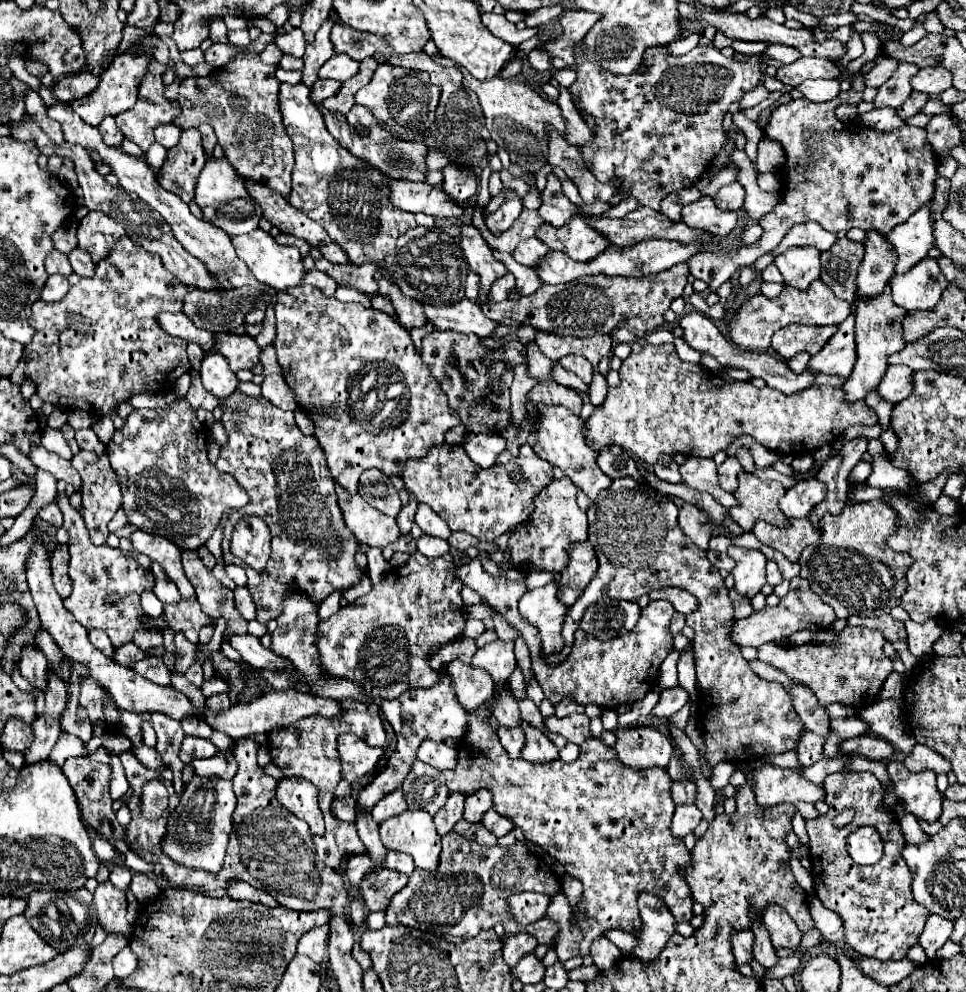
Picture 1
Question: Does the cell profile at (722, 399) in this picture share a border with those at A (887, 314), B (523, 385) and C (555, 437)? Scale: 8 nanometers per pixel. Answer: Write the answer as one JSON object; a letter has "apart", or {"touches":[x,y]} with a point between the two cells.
{"A":{"touches":[846,402]},"B":"apart","C":{"touches":[584,439]}}

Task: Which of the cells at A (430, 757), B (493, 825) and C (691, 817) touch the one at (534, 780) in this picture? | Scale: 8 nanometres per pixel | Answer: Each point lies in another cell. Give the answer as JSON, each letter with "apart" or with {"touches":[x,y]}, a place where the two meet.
{"A":{"touches":[457,759]},"B":{"touches":[504,816]},"C":{"touches":[670,826]}}

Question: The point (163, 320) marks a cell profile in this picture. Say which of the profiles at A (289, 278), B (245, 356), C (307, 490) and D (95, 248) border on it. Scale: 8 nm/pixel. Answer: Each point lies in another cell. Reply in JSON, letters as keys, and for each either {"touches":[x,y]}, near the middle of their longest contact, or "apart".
{"A":"apart","B":{"touches":[213,339]},"C":"apart","D":"apart"}

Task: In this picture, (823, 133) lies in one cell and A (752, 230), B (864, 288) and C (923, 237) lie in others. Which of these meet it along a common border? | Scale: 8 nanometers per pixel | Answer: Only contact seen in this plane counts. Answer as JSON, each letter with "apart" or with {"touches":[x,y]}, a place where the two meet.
{"A":{"touches":[759,237]},"B":{"touches":[877,230]},"C":{"touches":[911,215]}}

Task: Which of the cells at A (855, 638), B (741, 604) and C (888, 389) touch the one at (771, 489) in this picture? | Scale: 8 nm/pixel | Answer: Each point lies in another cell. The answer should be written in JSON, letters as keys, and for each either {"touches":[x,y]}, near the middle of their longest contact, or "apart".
{"A":"apart","B":"apart","C":"apart"}

